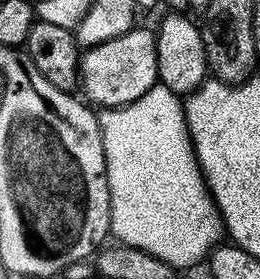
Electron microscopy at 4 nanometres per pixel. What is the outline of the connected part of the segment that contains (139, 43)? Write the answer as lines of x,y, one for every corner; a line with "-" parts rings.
132,26
125,34
109,38
109,42
101,42
80,55
78,87
83,88
82,95
92,105
99,104
100,109
124,108
159,84
155,32
139,27

